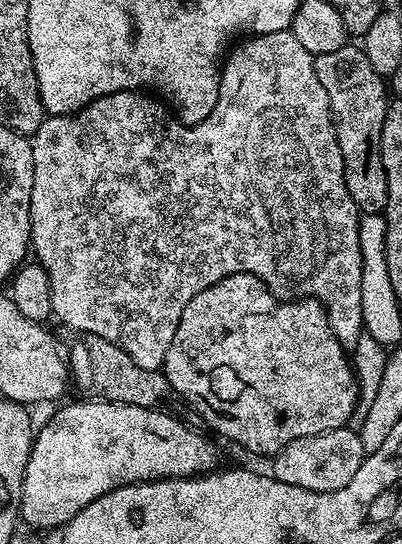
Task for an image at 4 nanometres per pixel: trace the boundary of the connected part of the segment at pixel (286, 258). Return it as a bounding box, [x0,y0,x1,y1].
[29,29,363,370]

